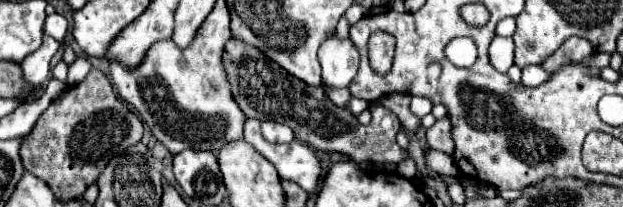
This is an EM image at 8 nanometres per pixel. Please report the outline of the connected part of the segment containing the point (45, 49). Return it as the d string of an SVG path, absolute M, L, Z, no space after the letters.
M43 34L43 44L39 50L35 50L29 58L23 60L21 68L23 68L23 74L25 74L25 80L35 84L35 86L41 86L43 82L47 82L49 78L49 60L53 58L53 54L59 50L59 42L47 34Z

